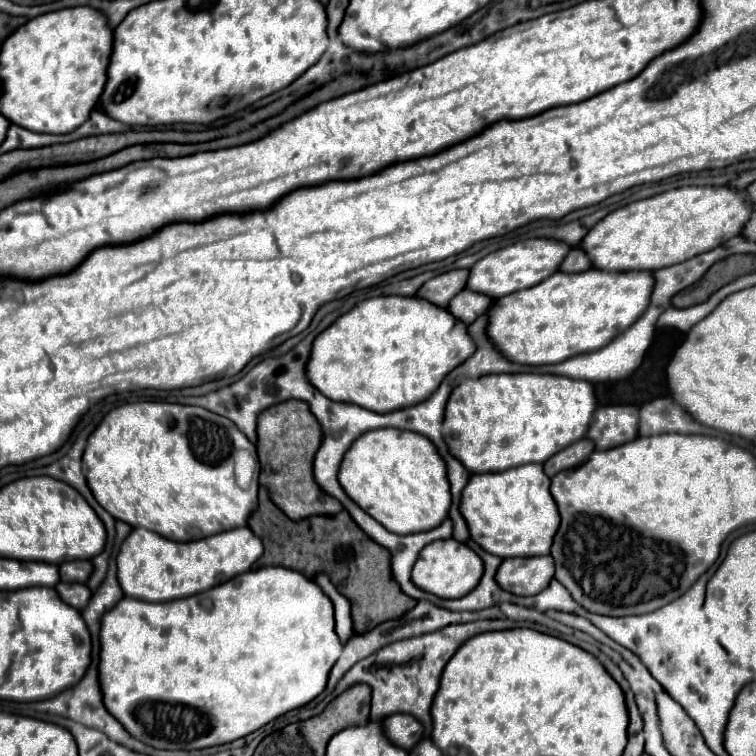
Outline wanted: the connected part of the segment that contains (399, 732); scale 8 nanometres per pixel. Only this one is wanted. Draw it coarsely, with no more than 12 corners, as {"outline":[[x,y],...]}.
{"outline":[[390,715],[384,733],[410,751],[424,727],[412,715]]}

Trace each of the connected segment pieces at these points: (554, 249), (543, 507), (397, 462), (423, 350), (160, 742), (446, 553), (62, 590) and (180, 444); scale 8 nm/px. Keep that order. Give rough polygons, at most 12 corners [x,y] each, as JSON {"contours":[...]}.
{"contours":[[[526,239],[470,267],[468,289],[498,299],[554,275],[568,245]],[[540,463],[472,475],[470,539],[548,555],[560,515]],[[376,429],[338,479],[396,535],[438,527],[446,463],[424,435]],[[374,297],[314,339],[308,381],[388,413],[476,347],[418,297]],[[260,567],[100,619],[100,691],[156,749],[310,703],[342,643]],[[454,539],[420,551],[412,583],[436,597],[472,591],[484,571]],[[58,583],[60,599],[78,611],[92,591],[82,583]],[[202,407],[112,409],[82,465],[132,527],[244,527],[238,427]]]}

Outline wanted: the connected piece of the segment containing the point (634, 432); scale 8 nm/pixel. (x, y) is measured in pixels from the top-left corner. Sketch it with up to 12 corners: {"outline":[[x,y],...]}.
{"outline":[[604,405],[586,437],[600,451],[638,437],[638,407]]}

